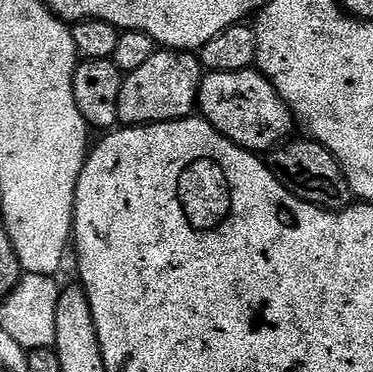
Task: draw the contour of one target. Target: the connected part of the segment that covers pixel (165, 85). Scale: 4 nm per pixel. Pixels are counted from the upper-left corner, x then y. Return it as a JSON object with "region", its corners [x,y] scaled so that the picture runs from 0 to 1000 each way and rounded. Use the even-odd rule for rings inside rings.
{"region":[[[426,134],[373,188],[343,196],[319,242],[319,325],[335,339],[434,333],[504,323],[528,290],[544,185],[539,164],[507,134]]]}

